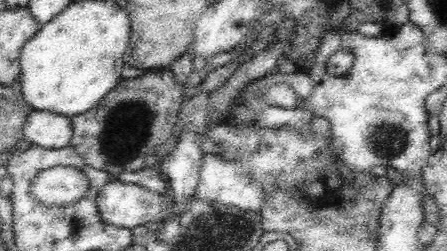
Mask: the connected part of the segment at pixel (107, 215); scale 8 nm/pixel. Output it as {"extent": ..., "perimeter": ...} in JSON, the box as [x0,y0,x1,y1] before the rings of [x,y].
{"extent":[96,179,170,230],"perimeter":[[[118,179],[109,181],[103,186],[97,195],[96,202],[99,215],[105,223],[132,230],[137,225],[155,226],[160,223],[168,215],[169,207],[165,205],[165,200],[170,201],[169,194],[157,194],[140,183],[124,183]]]}

